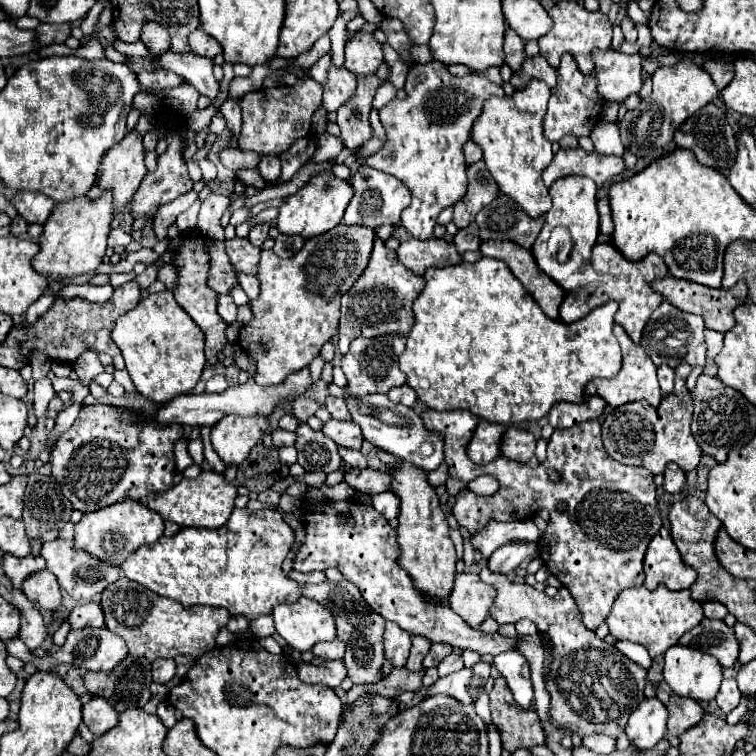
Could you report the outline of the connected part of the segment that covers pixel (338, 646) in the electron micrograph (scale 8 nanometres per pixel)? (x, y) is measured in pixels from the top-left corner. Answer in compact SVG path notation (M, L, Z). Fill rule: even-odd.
M335 639L331 643L319 643L313 649L315 657L323 657L323 659L343 659L345 651L346 643L343 643L341 639Z

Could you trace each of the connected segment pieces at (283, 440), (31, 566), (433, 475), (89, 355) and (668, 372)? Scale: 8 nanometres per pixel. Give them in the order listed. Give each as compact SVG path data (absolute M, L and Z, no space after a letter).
M275 429L271 433L271 439L273 439L273 445L275 447L287 447L287 445L293 445L295 443L295 433L289 433L285 429Z
M5 555L3 557L3 571L11 579L11 585L15 589L21 589L21 583L29 575L33 575L33 573L37 573L41 569L45 569L45 559L41 555L37 555L37 557L35 555L27 555L23 559L13 557L13 555Z
M443 463L439 469L435 469L435 471L427 473L427 479L429 479L429 483L434 487L445 485L447 477L449 477L449 475L447 475L447 465L445 465L445 463Z
M85 351L85 353L79 355L77 361L73 363L73 371L77 373L77 377L79 377L81 381L87 383L91 377L95 377L95 375L99 375L99 373L103 371L103 365L99 363L97 353Z
M661 365L657 369L657 379L661 385L661 395L667 397L673 391L673 369L669 365Z

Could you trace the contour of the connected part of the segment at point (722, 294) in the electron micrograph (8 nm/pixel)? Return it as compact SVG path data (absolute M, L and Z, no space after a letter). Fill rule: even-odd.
M667 275L667 277L657 279L655 283L651 283L651 287L653 287L653 291L659 291L667 301L671 301L677 309L701 315L705 319L705 325L713 331L719 331L719 333L725 333L735 325L733 309L739 303L747 301L747 283L743 283L743 281L739 281L735 287L725 291L725 289L709 289L709 287L697 285L693 281L683 281L683 279L675 279L675 277Z

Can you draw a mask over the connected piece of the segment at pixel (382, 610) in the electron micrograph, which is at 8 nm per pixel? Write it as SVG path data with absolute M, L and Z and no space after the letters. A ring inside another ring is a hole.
M327 501L305 511L307 537L297 553L293 569L311 573L337 567L345 579L359 587L363 599L373 611L377 611L387 621L395 621L411 635L427 637L431 643L449 643L451 647L471 649L481 655L497 655L501 649L515 649L515 637L503 637L499 633L491 635L471 629L447 605L435 603L419 591L403 567L399 567L399 543L395 527L373 507L363 507L357 501Z

